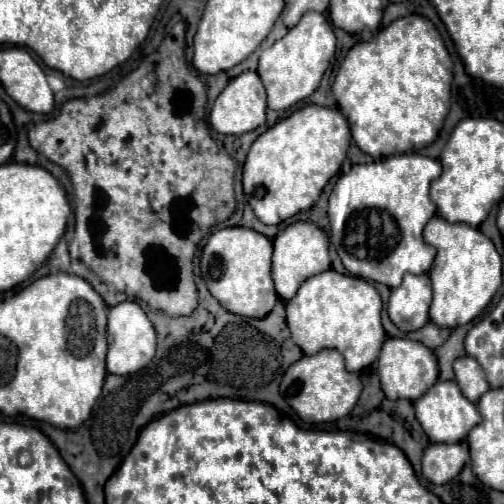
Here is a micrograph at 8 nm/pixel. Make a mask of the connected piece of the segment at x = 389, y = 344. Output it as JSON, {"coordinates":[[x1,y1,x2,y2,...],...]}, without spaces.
{"coordinates":[[388,338,380,350,376,373,380,376,380,384,386,398,408,398,414,402,438,380,438,362,434,352,420,342,408,338]]}

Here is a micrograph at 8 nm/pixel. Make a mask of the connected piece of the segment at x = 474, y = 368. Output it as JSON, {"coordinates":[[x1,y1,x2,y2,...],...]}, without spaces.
{"coordinates":[[462,356,454,360,454,374,456,374,456,382,460,384,460,390,472,402,476,402,490,388,480,364,476,364,472,356]]}

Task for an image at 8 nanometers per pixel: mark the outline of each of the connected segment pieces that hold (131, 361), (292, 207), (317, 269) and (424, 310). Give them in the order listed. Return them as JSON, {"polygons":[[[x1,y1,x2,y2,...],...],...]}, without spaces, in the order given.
{"polygons":[[[120,302,108,310,108,354,106,368,110,374,138,372,156,352,156,332,144,310,136,302]],[[306,104,298,108,288,118,278,120,272,128,268,128,262,136,258,136,246,156,244,180,242,180,244,194,258,220,264,224,280,224,292,218,294,214,312,208,320,198,320,192,328,184,328,180,334,174,338,174,346,158,348,146,350,146,350,126,344,114,338,108,324,108,316,104]],[[292,222,288,224,274,240,274,256,272,256,272,278,276,292,282,300,290,300,300,284,314,274,320,274,330,268,328,256,328,238,326,234,312,222]],[[408,274,404,276,404,282,390,294,388,316,402,332,414,332,430,320,430,304,432,286,428,274]]]}

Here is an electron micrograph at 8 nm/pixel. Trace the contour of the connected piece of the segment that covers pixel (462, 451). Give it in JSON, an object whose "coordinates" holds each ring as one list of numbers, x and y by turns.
{"coordinates":[[454,442,454,444,430,444,424,450,424,456,422,456,422,474,432,484,444,484,444,482,452,480,454,476,458,476,458,472,466,464,466,460,468,460,468,444,466,444,466,448,460,442]]}

